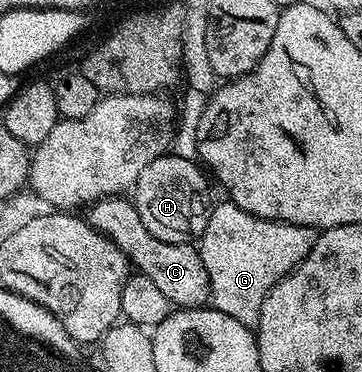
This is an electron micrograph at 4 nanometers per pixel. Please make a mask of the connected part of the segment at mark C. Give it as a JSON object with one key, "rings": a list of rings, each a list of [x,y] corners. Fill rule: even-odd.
{"rings":[[[124,197],[97,199],[87,211],[87,223],[106,236],[139,274],[150,277],[150,282],[164,294],[166,301],[172,303],[173,308],[203,307],[209,302],[208,274],[199,250],[192,243],[171,243],[154,237],[154,233],[142,225],[136,206]]]}

